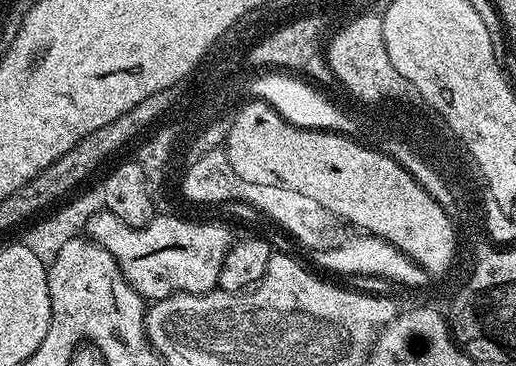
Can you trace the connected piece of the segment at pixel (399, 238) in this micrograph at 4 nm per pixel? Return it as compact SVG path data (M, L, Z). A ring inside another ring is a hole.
M247 101L236 111L226 139L226 153L228 163L234 172L238 172L238 176L242 176L242 180L250 180L253 184L280 184L310 196L315 203L322 204L345 223L353 222L357 231L394 244L394 248L410 256L410 260L417 262L430 276L442 273L456 254L458 230L447 219L446 212L440 214L440 209L436 209L432 202L428 202L428 198L424 198L424 194L420 194L420 190L412 184L413 177L409 173L398 170L385 158L364 154L364 150L356 150L356 146L340 142L340 138L330 138L326 130L295 126L263 101Z

